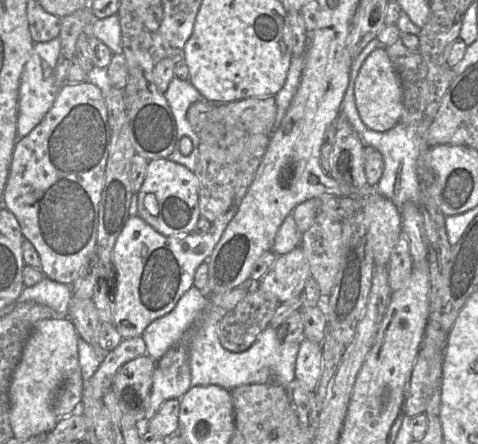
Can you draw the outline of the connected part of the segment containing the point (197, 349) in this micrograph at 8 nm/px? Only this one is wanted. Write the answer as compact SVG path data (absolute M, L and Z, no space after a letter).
M192 286L173 310L151 322L142 333L146 354L158 361L176 343L186 341L192 386L218 385L231 391L245 384L275 381L287 386L293 383L300 342L285 342L279 338L277 328L268 326L246 351L233 353L226 350L219 340L218 325L227 312L216 307L209 296Z

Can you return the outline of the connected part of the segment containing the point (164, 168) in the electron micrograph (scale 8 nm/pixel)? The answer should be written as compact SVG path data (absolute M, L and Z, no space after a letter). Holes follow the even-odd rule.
M169 159L149 161L144 182L137 193L137 206L138 216L154 230L165 236L193 233L197 221L201 217L198 180L194 172ZM146 194L153 194L157 199L158 208L156 215L149 213L144 205Z

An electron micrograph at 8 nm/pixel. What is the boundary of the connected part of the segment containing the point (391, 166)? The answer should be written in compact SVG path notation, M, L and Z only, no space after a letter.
M372 39L353 60L350 69L349 85L341 105L341 111L352 127L358 132L364 144L376 148L383 155L385 163L384 172L377 185L374 186L378 194L391 200L400 209L407 202L413 202L421 208L423 206L422 197L425 193L421 189L417 165L418 158L422 153L422 141L425 139L425 133L431 123L431 119L424 117L421 122L412 125L398 122L392 129L386 132L378 132L369 129L364 124L356 107L354 97L355 80L365 59L379 46L381 46L380 42L377 39Z

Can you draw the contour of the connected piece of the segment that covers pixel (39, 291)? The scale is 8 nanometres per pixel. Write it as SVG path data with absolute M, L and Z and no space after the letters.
M43 275L40 282L32 287L24 287L18 300L21 303L37 302L50 307L59 318L68 317L71 301L71 286L48 279Z

